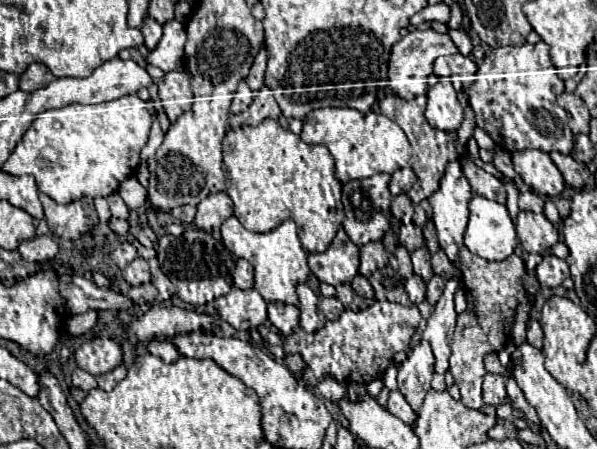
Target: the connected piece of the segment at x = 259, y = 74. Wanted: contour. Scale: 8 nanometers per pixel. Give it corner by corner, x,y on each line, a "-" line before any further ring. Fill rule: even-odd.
262,48
260,54
256,56
256,62
252,64
250,76
246,78
250,90
260,90
264,86
264,70
266,70
266,48

